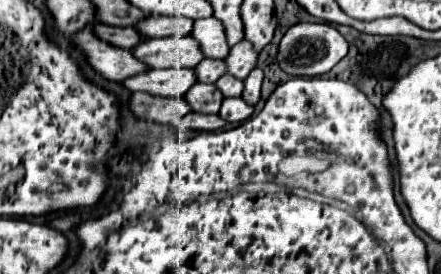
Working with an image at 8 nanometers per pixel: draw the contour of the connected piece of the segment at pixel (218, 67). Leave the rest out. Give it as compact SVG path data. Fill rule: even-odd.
M205 58L197 68L197 78L199 82L217 82L217 78L221 78L225 74L225 62L223 60L213 60L213 58Z

